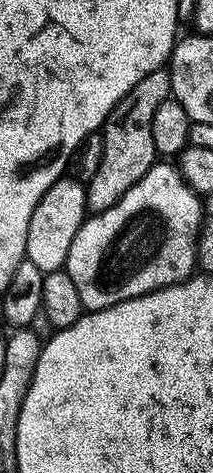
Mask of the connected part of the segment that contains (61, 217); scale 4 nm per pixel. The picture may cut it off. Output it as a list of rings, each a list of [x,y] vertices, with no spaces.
[[[64,175],[59,178],[59,181],[53,185],[45,196],[41,199],[41,203],[37,205],[33,211],[33,219],[29,221],[29,239],[27,240],[27,260],[32,261],[36,267],[41,267],[43,274],[58,273],[67,264],[67,256],[69,255],[69,247],[73,247],[73,239],[77,239],[77,231],[82,227],[84,221],[89,216],[89,210],[87,207],[87,191],[84,182],[75,180],[74,176]]]

